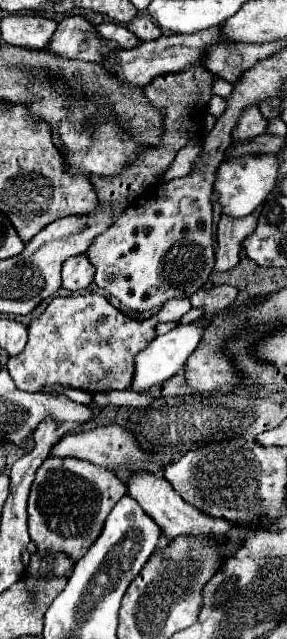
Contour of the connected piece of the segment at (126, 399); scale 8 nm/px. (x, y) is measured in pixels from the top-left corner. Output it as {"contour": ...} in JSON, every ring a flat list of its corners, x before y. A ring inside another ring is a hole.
{"contour":[[113,390,109,392,94,393,92,400,101,406,117,405,134,408,146,408,150,406,154,399,147,395,141,395,127,390]]}

